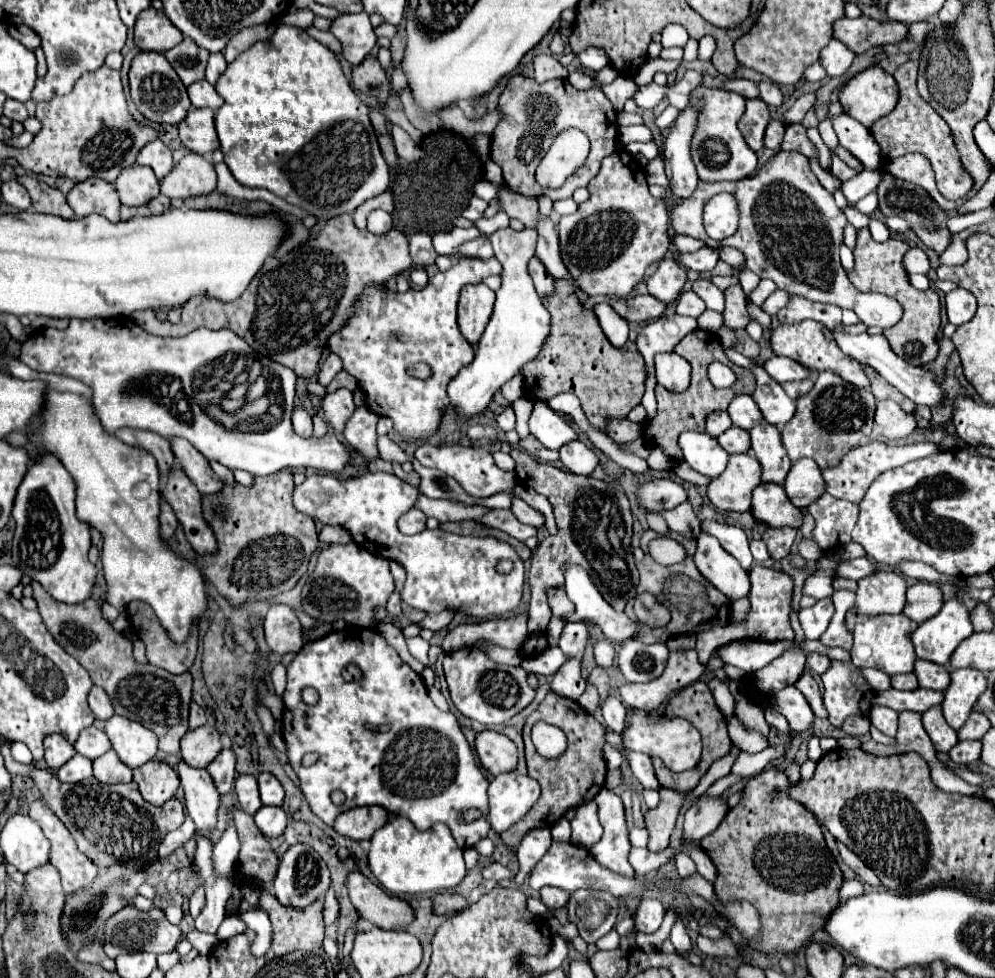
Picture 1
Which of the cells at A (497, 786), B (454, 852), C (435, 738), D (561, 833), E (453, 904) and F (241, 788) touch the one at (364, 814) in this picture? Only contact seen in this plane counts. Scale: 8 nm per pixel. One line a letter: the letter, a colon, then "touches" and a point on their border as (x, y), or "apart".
A: apart
B: touches (379, 827)
C: touches (360, 806)
D: apart
E: apart
F: apart

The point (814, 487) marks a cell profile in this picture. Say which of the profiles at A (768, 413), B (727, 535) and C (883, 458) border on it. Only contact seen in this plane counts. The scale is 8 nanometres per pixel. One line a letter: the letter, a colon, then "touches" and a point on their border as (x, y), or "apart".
A: apart
B: apart
C: touches (823, 480)

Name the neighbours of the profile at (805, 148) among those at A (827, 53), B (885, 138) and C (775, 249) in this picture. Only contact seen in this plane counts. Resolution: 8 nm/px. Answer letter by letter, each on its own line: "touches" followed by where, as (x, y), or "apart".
A: apart
B: apart
C: touches (795, 150)

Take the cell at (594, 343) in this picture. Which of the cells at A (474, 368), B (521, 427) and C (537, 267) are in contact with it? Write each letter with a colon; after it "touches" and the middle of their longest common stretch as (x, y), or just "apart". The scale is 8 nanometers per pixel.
A: touches (547, 335)
B: touches (528, 399)
C: touches (552, 292)

